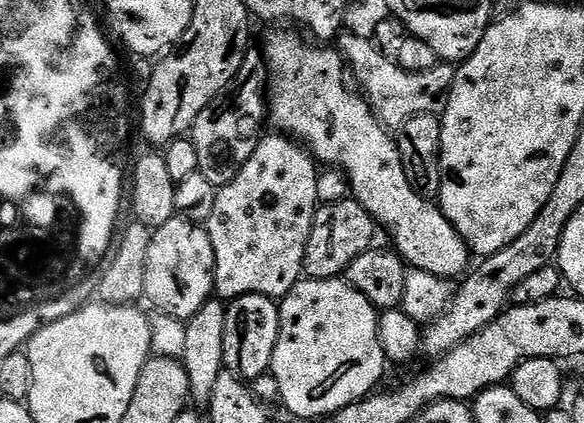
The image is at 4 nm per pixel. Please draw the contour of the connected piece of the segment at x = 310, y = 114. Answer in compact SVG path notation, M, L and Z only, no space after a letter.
M293 28L275 29L278 30L267 39L266 45L264 44L264 60L268 74L269 124L271 126L274 124L279 134L289 135L305 146L315 162L342 170L342 174L350 184L353 200L362 204L364 211L368 211L368 215L375 223L381 228L382 225L386 228L387 235L394 240L393 248L402 256L410 269L428 271L428 275L447 279L455 279L454 277L458 276L461 278L471 268L472 254L469 247L456 231L456 227L448 223L441 208L433 200L420 196L412 187L412 183L408 183L408 175L404 175L404 163L400 159L398 143L392 136L391 130L379 121L361 92L353 88L350 90L346 86L348 69L342 54L334 47L323 47L318 43L310 46L311 42Z

